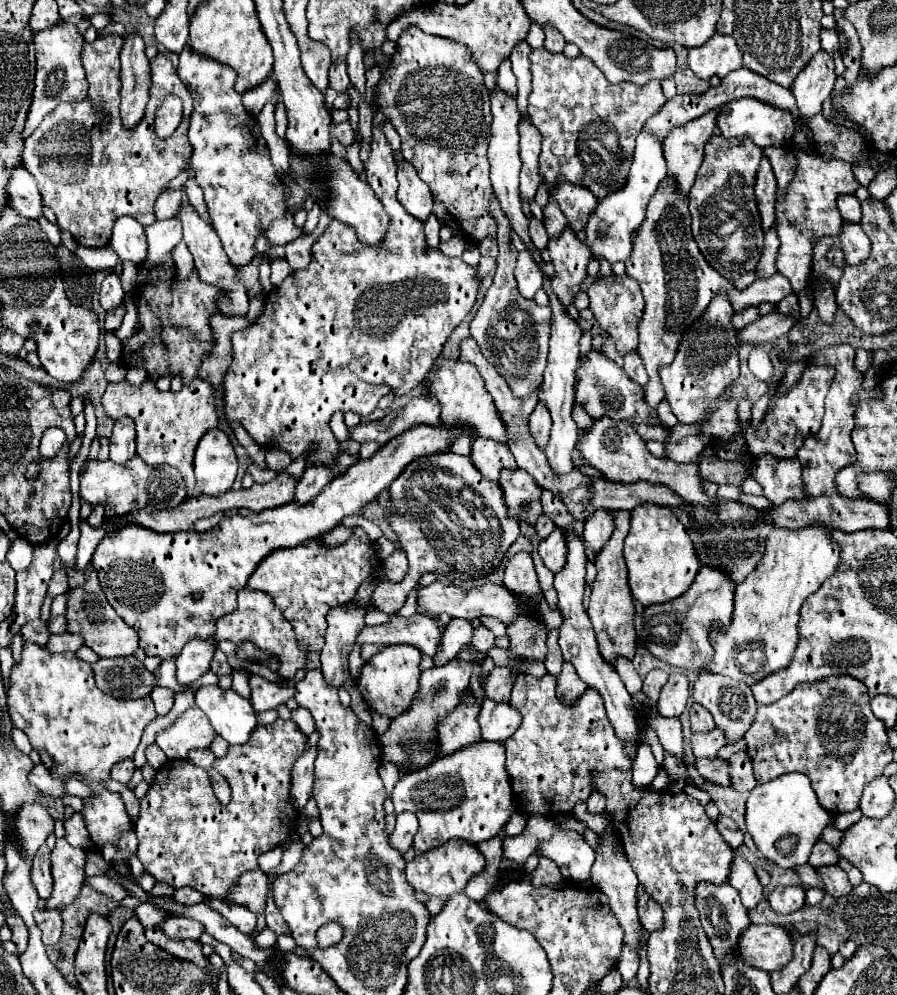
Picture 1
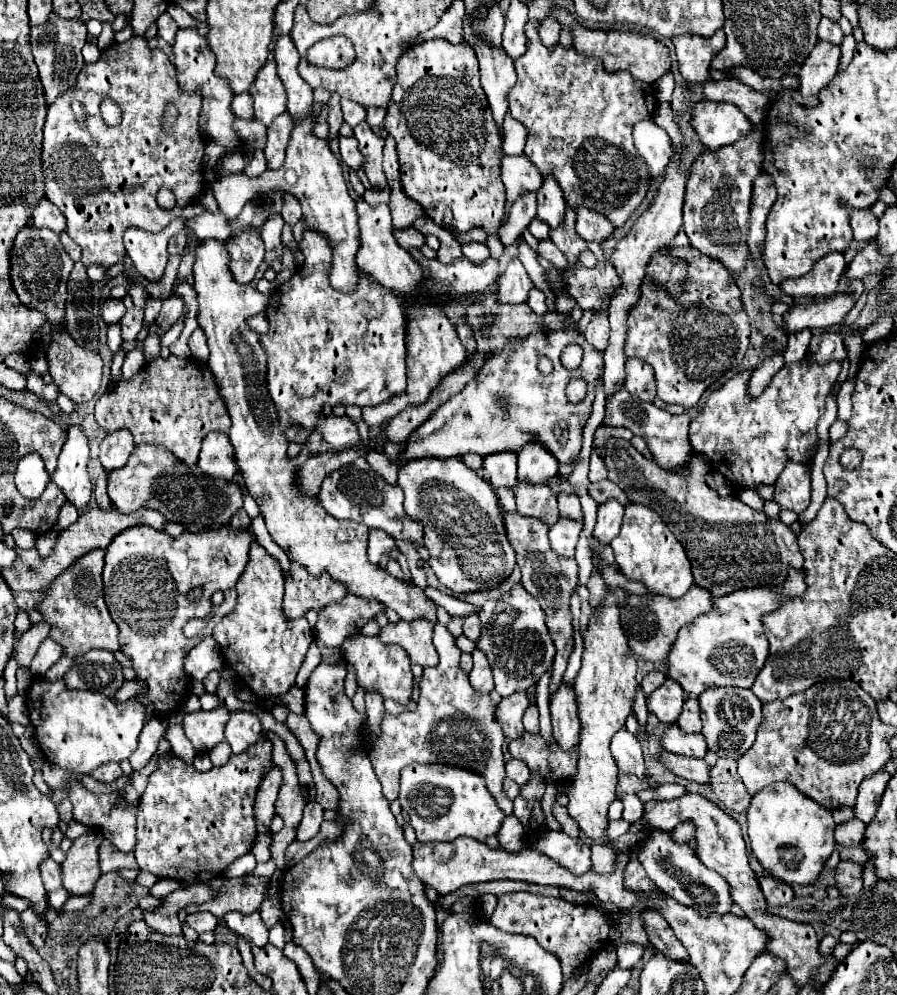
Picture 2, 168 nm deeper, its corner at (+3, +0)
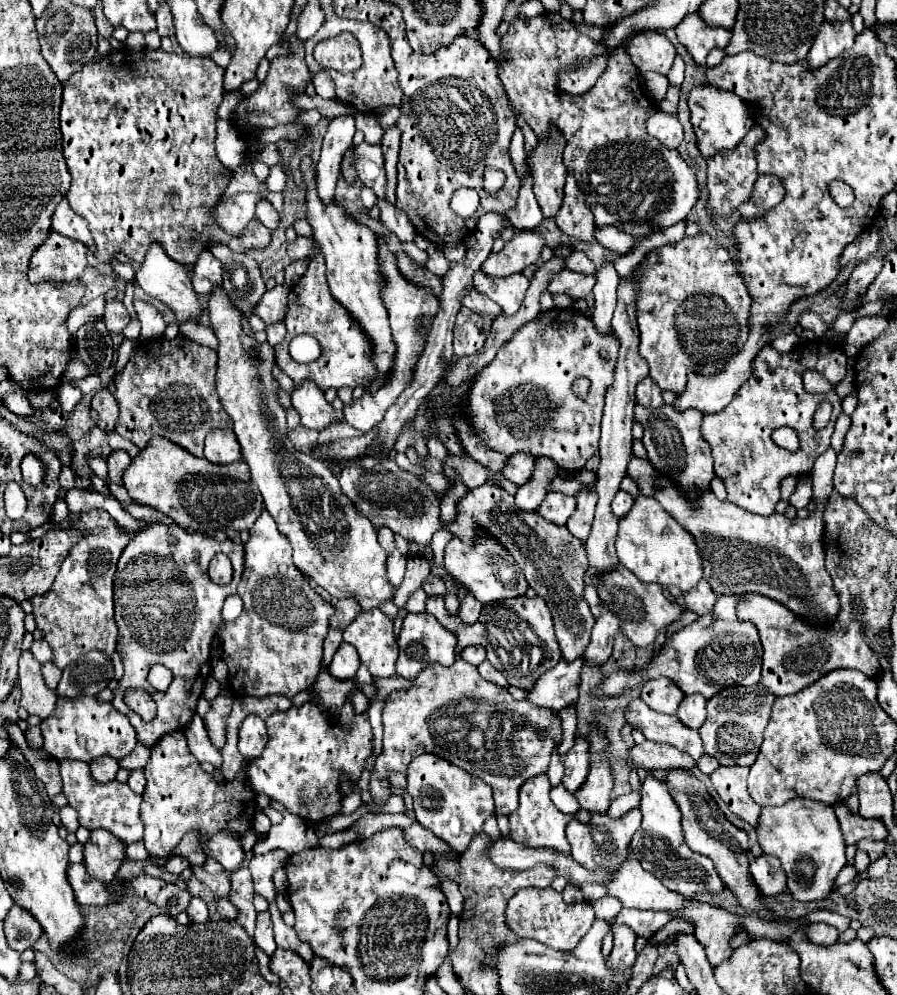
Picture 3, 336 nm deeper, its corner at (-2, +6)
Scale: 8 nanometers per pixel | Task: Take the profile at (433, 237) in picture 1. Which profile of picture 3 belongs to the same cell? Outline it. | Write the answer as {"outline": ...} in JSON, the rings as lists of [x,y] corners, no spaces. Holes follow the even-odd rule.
{"outline":[[[361,143],[355,145],[355,169],[359,179],[371,187],[381,199],[385,199],[385,167],[383,167],[383,153],[379,145],[369,145],[369,143]]]}

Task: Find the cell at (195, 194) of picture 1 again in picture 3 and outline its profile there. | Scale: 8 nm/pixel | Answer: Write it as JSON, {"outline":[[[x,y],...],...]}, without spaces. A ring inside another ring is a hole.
{"outline":[[[221,243],[209,247],[211,253],[223,263],[223,287],[233,299],[233,303],[243,311],[253,309],[261,295],[265,293],[265,283],[261,279],[259,263],[247,253],[235,253]]]}

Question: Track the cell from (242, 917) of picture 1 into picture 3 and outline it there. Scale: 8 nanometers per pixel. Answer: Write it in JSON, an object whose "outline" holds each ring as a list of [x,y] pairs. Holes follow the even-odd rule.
{"outline":[[[257,913],[257,927],[255,927],[255,943],[267,953],[273,955],[273,951],[277,949],[275,941],[273,941],[273,923],[271,923],[271,915],[265,913]]]}

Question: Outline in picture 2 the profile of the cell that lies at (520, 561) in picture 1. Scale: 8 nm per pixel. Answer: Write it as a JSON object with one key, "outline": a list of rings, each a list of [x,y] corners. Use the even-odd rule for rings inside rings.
{"outline":[[[514,585],[510,593],[502,595],[492,613],[480,613],[480,625],[482,633],[476,639],[476,649],[488,657],[496,691],[502,697],[536,685],[538,679],[550,669],[556,649],[550,641],[538,601],[534,601],[534,597],[530,597],[522,585]]]}

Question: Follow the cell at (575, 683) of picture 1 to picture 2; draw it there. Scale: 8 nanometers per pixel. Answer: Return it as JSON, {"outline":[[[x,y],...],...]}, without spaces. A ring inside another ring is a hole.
{"outline":[[[560,685],[558,693],[550,701],[554,739],[560,749],[572,751],[578,745],[578,709],[574,709],[574,689]]]}

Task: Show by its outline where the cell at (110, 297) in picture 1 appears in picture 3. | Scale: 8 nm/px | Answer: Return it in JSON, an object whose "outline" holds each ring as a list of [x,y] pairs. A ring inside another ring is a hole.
{"outline":[[[113,299],[113,301],[107,301],[105,305],[105,325],[107,325],[107,331],[123,331],[123,327],[129,323],[129,313],[127,309],[123,307],[121,301]]]}

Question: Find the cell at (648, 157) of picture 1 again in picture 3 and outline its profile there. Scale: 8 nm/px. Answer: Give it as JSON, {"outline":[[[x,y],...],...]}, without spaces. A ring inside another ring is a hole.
{"outline":[[[659,109],[647,119],[647,133],[659,139],[659,143],[663,143],[663,147],[667,149],[677,149],[683,141],[683,127],[677,121],[677,117]]]}

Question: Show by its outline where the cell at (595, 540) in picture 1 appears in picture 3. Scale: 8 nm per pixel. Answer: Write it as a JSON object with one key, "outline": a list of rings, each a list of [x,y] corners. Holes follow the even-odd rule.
{"outline":[[[619,491],[619,493],[615,495],[613,503],[611,503],[611,511],[613,511],[615,517],[621,519],[621,517],[625,517],[625,515],[629,513],[631,505],[633,505],[633,497],[631,497],[629,493],[625,493],[625,491]]]}

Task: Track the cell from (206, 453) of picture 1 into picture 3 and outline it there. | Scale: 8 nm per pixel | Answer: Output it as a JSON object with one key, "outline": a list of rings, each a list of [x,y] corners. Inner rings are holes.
{"outline":[[[211,429],[205,437],[205,459],[217,465],[229,465],[241,459],[233,429]]]}

